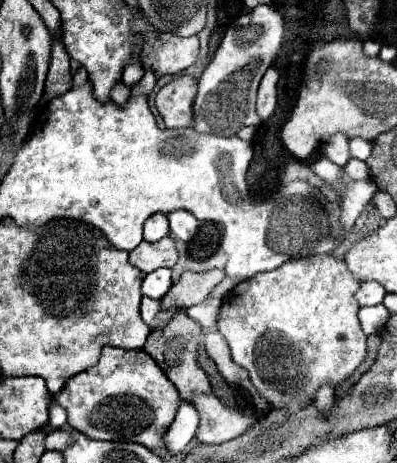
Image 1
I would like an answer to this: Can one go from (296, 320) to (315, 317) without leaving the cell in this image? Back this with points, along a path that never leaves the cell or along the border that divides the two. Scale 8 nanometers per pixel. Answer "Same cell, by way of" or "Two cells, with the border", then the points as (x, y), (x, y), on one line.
Same cell, by way of (305, 313)

